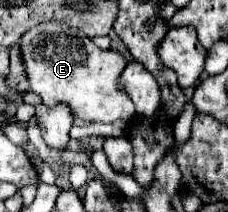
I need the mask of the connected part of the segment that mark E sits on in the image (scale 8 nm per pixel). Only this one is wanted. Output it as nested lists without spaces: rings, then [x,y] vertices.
[[[39,23],[21,35],[21,59],[25,65],[29,87],[47,107],[67,105],[73,117],[91,123],[113,123],[117,119],[131,121],[135,109],[131,99],[119,91],[119,75],[125,67],[123,55],[99,49],[89,37],[79,37],[79,29],[61,23]]]

